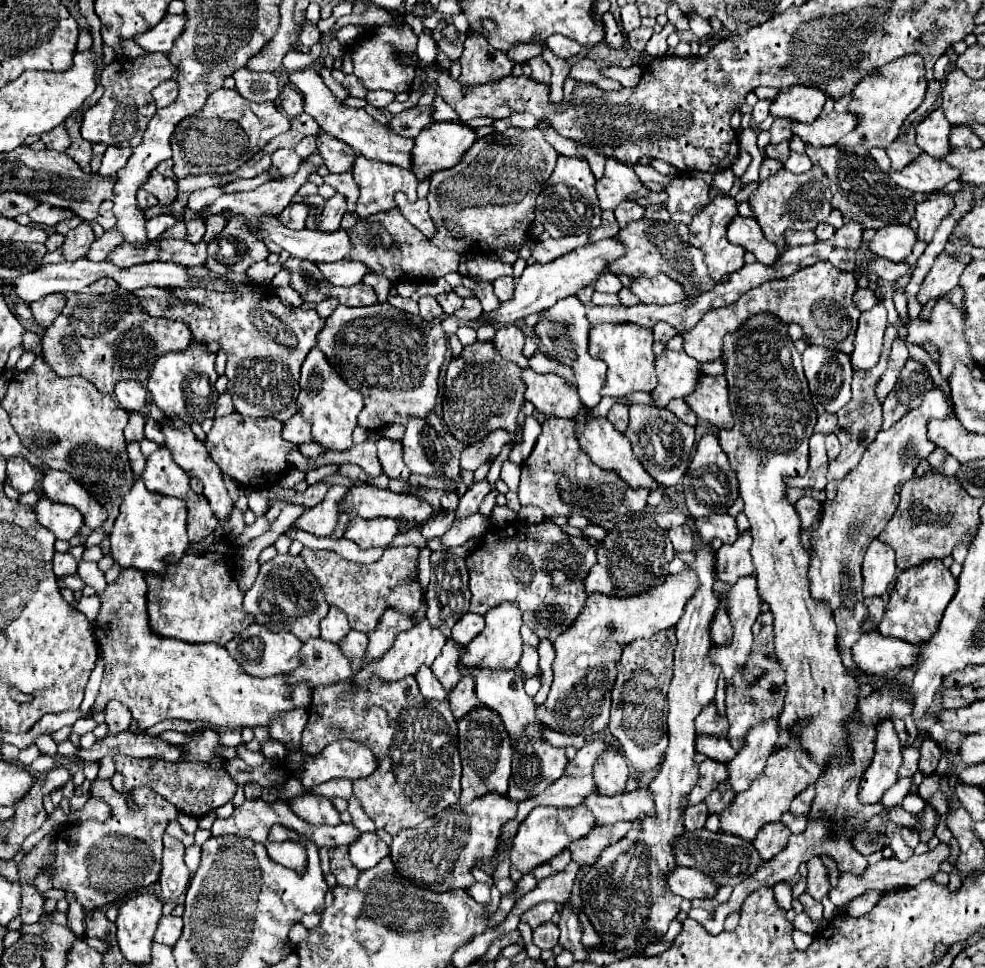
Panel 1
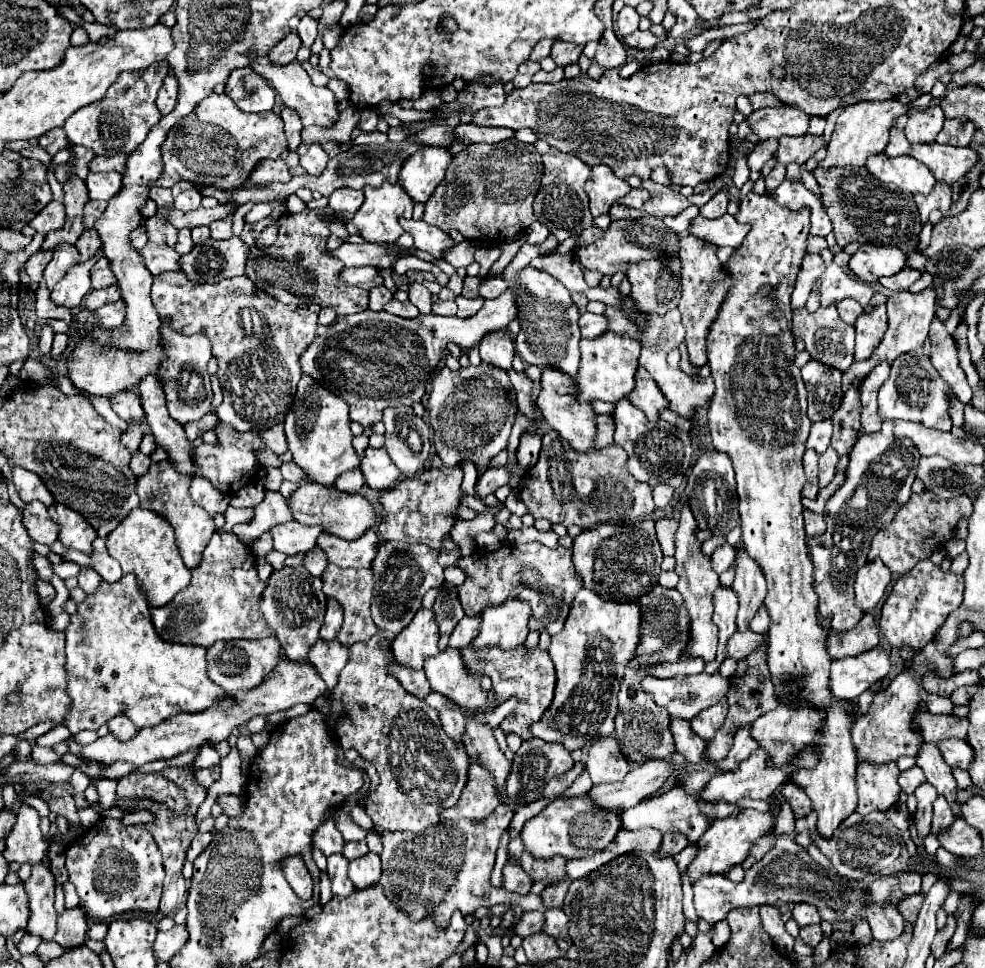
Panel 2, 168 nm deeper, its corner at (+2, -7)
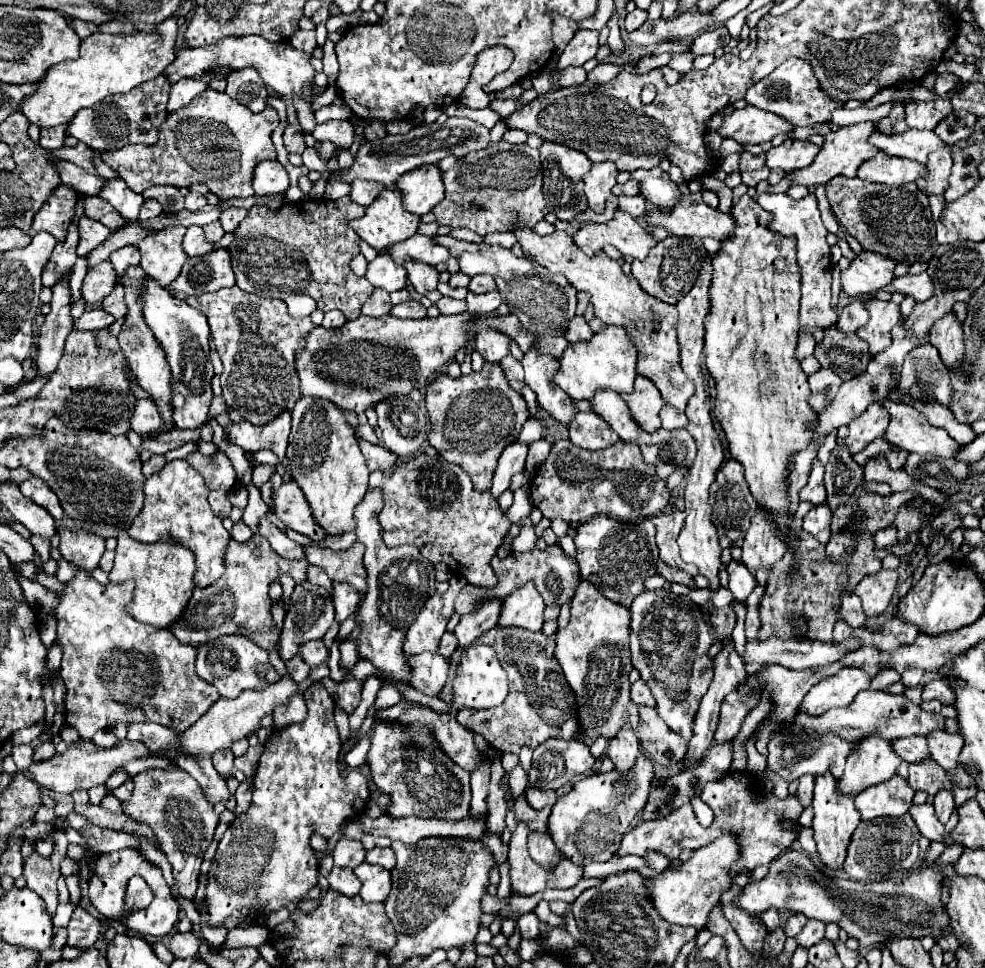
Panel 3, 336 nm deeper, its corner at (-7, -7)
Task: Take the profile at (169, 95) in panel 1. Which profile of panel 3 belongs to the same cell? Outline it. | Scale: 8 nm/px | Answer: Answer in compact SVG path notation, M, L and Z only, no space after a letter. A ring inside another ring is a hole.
M180 79L180 83L172 85L166 109L168 111L176 111L176 109L188 105L204 89L206 89L206 83L200 81L200 79Z

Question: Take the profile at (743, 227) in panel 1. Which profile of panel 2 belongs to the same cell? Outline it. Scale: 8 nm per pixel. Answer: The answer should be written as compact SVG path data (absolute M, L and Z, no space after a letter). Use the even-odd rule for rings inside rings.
M729 213L719 219L705 219L705 217L697 215L691 223L691 235L699 237L699 239L707 239L709 243L713 243L717 247L729 245L729 247L739 249L745 241L747 231L749 231L749 227L741 225Z

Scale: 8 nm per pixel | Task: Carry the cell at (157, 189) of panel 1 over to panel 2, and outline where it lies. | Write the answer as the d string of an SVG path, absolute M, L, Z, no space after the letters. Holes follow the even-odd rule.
M159 207L155 217L145 221L149 243L141 249L145 267L151 275L161 275L165 271L179 271L179 253L175 251L178 229L167 221L167 213L175 207Z

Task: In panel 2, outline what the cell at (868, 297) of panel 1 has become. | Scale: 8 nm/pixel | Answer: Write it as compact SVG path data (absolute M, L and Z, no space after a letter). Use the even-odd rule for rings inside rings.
M843 299L839 303L839 315L845 319L845 323L855 323L855 319L863 313L863 307L855 299Z

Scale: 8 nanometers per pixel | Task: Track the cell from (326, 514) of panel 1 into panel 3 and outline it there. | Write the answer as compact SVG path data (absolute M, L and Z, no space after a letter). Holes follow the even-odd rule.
M266 517L258 523L258 533L270 543L270 547L284 559L302 559L304 551L298 543L294 543L286 533L282 533L274 523L270 523Z

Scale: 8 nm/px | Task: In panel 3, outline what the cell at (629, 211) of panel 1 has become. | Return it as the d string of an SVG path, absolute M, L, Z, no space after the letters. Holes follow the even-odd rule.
M634 195L634 197L618 197L618 207L626 213L630 213L632 217L640 217L646 211L646 199L642 195Z

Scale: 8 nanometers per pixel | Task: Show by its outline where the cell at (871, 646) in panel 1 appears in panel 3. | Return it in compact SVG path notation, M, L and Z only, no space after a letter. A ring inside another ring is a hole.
M844 669L816 683L798 705L798 713L818 717L832 707L848 707L864 689L870 689L870 675L860 669Z

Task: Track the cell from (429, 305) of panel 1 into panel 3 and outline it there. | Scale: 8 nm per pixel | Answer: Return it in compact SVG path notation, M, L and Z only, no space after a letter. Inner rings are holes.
M408 259L404 263L404 267L408 271L408 281L412 283L412 287L420 295L426 295L428 291L434 291L436 289L436 285L438 285L438 271L432 265L422 263L422 261Z

